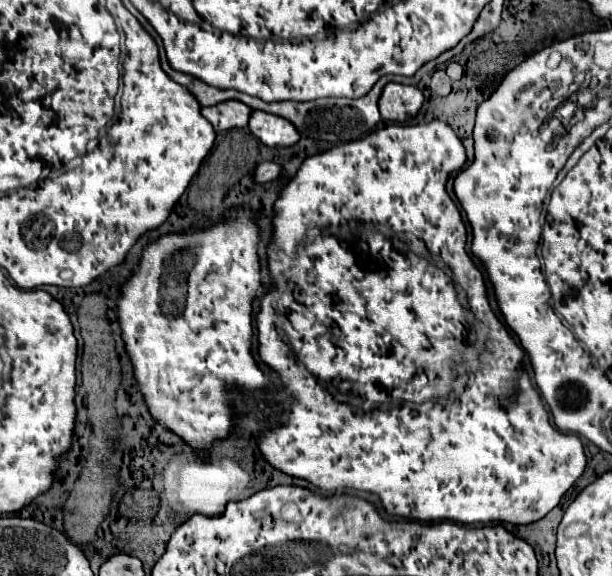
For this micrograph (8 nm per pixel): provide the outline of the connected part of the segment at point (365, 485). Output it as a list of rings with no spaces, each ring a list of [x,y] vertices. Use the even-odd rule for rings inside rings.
[[[434,120],[434,122],[430,123],[418,123],[416,125],[405,125],[399,123],[390,123],[390,125],[384,126],[384,128],[380,128],[380,130],[376,130],[376,132],[372,132],[372,134],[368,134],[366,138],[362,138],[362,140],[356,140],[356,142],[346,142],[346,144],[340,144],[340,146],[334,146],[334,148],[330,148],[330,150],[326,150],[326,152],[322,152],[322,154],[316,154],[316,156],[310,156],[310,158],[306,158],[304,160],[304,164],[302,164],[302,168],[298,170],[298,174],[288,182],[288,186],[282,190],[282,196],[280,196],[280,200],[276,200],[276,204],[274,204],[274,208],[276,208],[276,218],[274,218],[274,242],[272,242],[272,248],[270,248],[270,274],[272,276],[272,287],[268,288],[262,294],[262,302],[260,302],[260,312],[258,312],[258,342],[260,342],[260,348],[258,348],[258,352],[260,352],[260,358],[262,358],[262,362],[264,364],[268,364],[270,368],[274,368],[280,376],[282,376],[282,382],[284,382],[284,386],[286,388],[290,388],[292,390],[292,394],[294,394],[294,404],[292,404],[292,416],[288,416],[288,420],[286,420],[286,424],[282,426],[282,428],[276,428],[276,430],[272,430],[272,432],[264,432],[262,436],[260,436],[260,440],[258,440],[258,446],[260,446],[260,452],[264,454],[264,458],[274,466],[274,468],[278,468],[278,470],[282,470],[282,472],[286,472],[286,474],[290,474],[290,476],[296,476],[296,478],[304,478],[304,480],[308,480],[308,482],[312,482],[312,484],[316,484],[322,492],[326,492],[326,494],[334,494],[336,490],[346,490],[346,488],[354,488],[354,490],[362,490],[362,492],[374,492],[374,494],[378,494],[380,496],[380,502],[382,502],[382,506],[386,508],[386,512],[390,514],[390,516],[404,516],[404,518],[412,518],[412,520],[420,520],[420,522],[438,522],[438,520],[452,520],[452,522],[460,522],[460,524],[490,524],[490,522],[512,522],[512,524],[530,524],[530,522],[536,522],[536,520],[540,520],[540,518],[544,518],[554,506],[558,506],[558,502],[560,502],[560,498],[564,496],[564,492],[582,476],[582,472],[584,472],[584,466],[586,466],[586,456],[584,456],[584,450],[582,450],[582,442],[580,442],[580,438],[576,436],[576,434],[562,434],[562,432],[558,432],[556,428],[552,428],[550,426],[550,422],[548,422],[548,418],[550,418],[550,414],[547,411],[540,393],[534,386],[526,386],[524,384],[524,394],[520,394],[519,391],[519,379],[523,372],[523,358],[524,358],[524,350],[517,344],[514,344],[514,340],[510,338],[510,334],[507,329],[505,329],[504,325],[499,321],[495,313],[492,311],[489,302],[487,300],[487,292],[486,286],[484,282],[484,277],[482,272],[479,270],[477,266],[474,266],[474,262],[470,260],[470,256],[468,256],[468,252],[466,252],[466,226],[464,226],[464,222],[462,222],[462,216],[460,216],[460,210],[456,208],[456,204],[452,202],[452,198],[448,198],[448,194],[446,194],[446,180],[448,180],[448,174],[452,172],[452,170],[460,170],[462,166],[464,166],[464,162],[466,162],[466,152],[464,152],[464,146],[462,146],[462,142],[458,140],[458,136],[454,134],[454,130],[448,126],[448,124],[444,124],[444,122],[440,122],[440,120]],[[378,210],[390,210],[390,216],[386,214],[384,218],[382,216],[378,216]],[[366,224],[382,224],[382,226],[386,226],[386,228],[390,228],[390,230],[394,230],[394,232],[410,232],[410,234],[414,234],[418,240],[422,240],[426,246],[428,246],[428,250],[430,250],[430,254],[432,256],[436,256],[436,258],[440,258],[450,270],[452,270],[452,280],[450,278],[434,278],[432,276],[433,269],[435,266],[431,264],[429,260],[426,258],[416,255],[416,254],[406,254],[403,251],[398,251],[395,249],[392,244],[390,244],[389,240],[386,238],[382,238],[382,234],[380,232],[376,232],[376,230],[368,230],[368,226]],[[310,228],[318,228],[318,230],[322,230],[322,234],[314,240],[314,242],[308,242],[306,240],[306,232],[310,230]],[[294,250],[296,250],[296,264],[292,266],[292,276],[290,276],[290,282],[292,282],[292,286],[290,286],[290,290],[282,296],[282,304],[278,304],[280,306],[280,310],[282,310],[282,314],[280,314],[280,318],[284,320],[284,330],[286,330],[286,342],[290,344],[286,344],[284,342],[284,332],[280,332],[278,329],[278,316],[276,314],[276,310],[274,310],[274,297],[276,297],[276,291],[284,291],[288,285],[288,270],[290,266],[294,262]],[[456,288],[460,288],[460,290],[467,290],[466,291],[466,298],[465,303],[462,304],[460,300],[458,300],[458,296],[456,296]],[[464,307],[467,311],[469,311],[472,315],[474,315],[475,321],[478,325],[482,326],[482,331],[480,331],[480,343],[476,343],[475,348],[466,348],[464,354],[464,346],[462,346],[462,342],[466,340],[466,328],[464,328]],[[324,382],[334,382],[338,388],[340,388],[340,394],[346,394],[346,392],[354,392],[354,394],[358,394],[358,396],[364,396],[364,398],[370,398],[372,402],[380,402],[380,406],[376,406],[374,410],[370,410],[370,412],[362,412],[362,410],[354,410],[354,408],[350,408],[348,404],[344,404],[344,402],[340,402],[340,400],[336,400],[336,396],[328,390],[328,386],[324,384]],[[444,394],[450,394],[450,398],[448,400],[444,400],[444,402],[432,402],[434,406],[432,408],[428,408],[430,404],[426,404],[426,406],[420,406],[422,402],[426,402],[426,400],[436,400],[436,398],[442,398]]]

